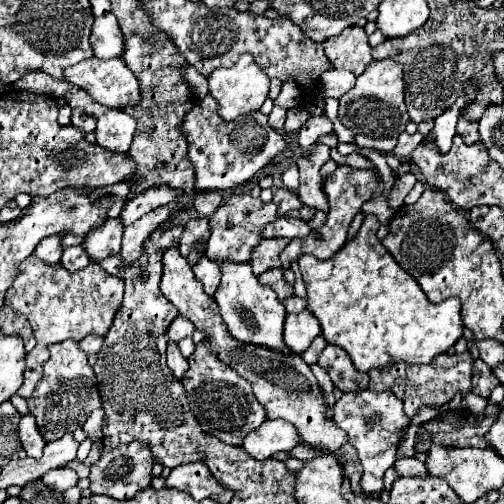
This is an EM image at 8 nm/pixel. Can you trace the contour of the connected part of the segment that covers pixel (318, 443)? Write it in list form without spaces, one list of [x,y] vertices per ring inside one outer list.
[[[166,248],[164,256],[162,256],[162,264],[164,264],[164,272],[162,272],[162,282],[160,282],[160,290],[162,294],[180,310],[180,316],[192,320],[196,324],[198,330],[206,332],[206,338],[212,344],[212,352],[224,360],[228,366],[236,368],[236,372],[240,372],[240,376],[244,376],[246,380],[252,382],[254,394],[258,398],[258,402],[266,408],[268,418],[282,418],[288,420],[296,426],[296,430],[300,432],[300,438],[304,444],[310,444],[314,448],[326,448],[328,452],[332,452],[334,456],[338,456],[338,448],[348,442],[348,436],[344,436],[344,432],[340,432],[340,428],[334,426],[332,420],[324,418],[326,406],[322,400],[322,392],[320,386],[310,370],[310,366],[302,360],[302,356],[298,354],[280,354],[280,352],[270,352],[268,348],[260,348],[260,346],[252,346],[252,344],[240,344],[238,340],[234,340],[220,316],[218,304],[214,302],[212,296],[208,296],[202,290],[200,280],[194,278],[192,266],[188,264],[188,260],[184,260],[184,256],[180,256],[178,248]]]

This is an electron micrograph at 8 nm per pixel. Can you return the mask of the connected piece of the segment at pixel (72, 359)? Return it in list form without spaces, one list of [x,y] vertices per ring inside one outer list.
[[[64,340],[50,346],[50,358],[44,364],[44,376],[36,386],[32,400],[28,400],[28,408],[30,414],[34,414],[42,436],[64,436],[74,432],[86,422],[92,410],[100,408],[96,376],[86,354],[78,348],[78,342]]]

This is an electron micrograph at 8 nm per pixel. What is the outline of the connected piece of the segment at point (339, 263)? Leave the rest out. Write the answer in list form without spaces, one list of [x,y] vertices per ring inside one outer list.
[[[368,214],[362,222],[362,228],[358,236],[342,246],[332,258],[318,260],[314,256],[300,256],[300,272],[302,280],[308,290],[308,310],[314,312],[322,326],[322,336],[340,348],[344,348],[354,366],[362,372],[368,372],[372,368],[386,368],[396,362],[408,362],[408,364],[422,364],[430,362],[438,354],[448,352],[456,340],[462,336],[464,326],[460,320],[460,300],[448,298],[442,304],[432,304],[422,288],[408,276],[392,256],[388,256],[388,250],[380,244],[376,238],[376,230],[380,228],[380,220],[374,214]]]

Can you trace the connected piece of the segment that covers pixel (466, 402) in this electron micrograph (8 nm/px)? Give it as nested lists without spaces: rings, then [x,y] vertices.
[[[469,392],[466,397],[462,399],[462,408],[471,413],[482,413],[487,405],[488,400]]]

